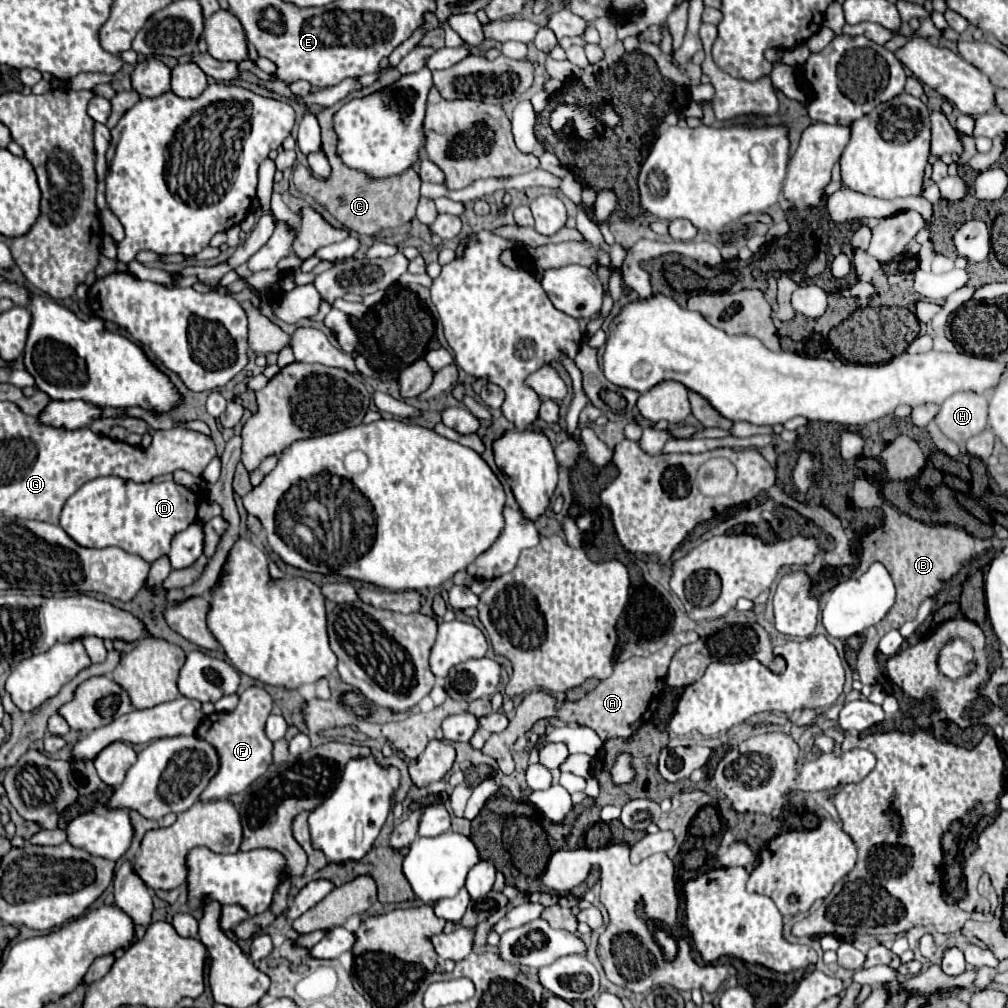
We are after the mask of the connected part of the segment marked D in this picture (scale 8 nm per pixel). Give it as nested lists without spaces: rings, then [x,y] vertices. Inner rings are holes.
[[[97,477],[67,499],[59,525],[81,547],[119,547],[153,563],[169,553],[177,533],[197,521],[201,501],[201,493],[175,481],[135,483],[121,477]]]

